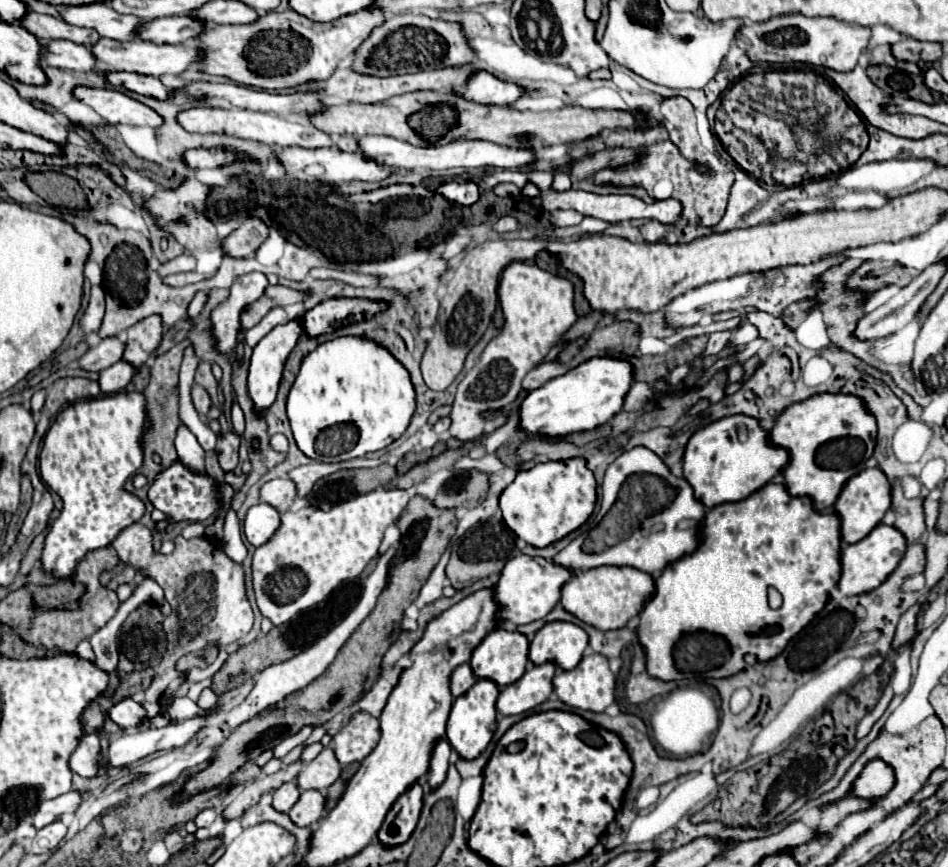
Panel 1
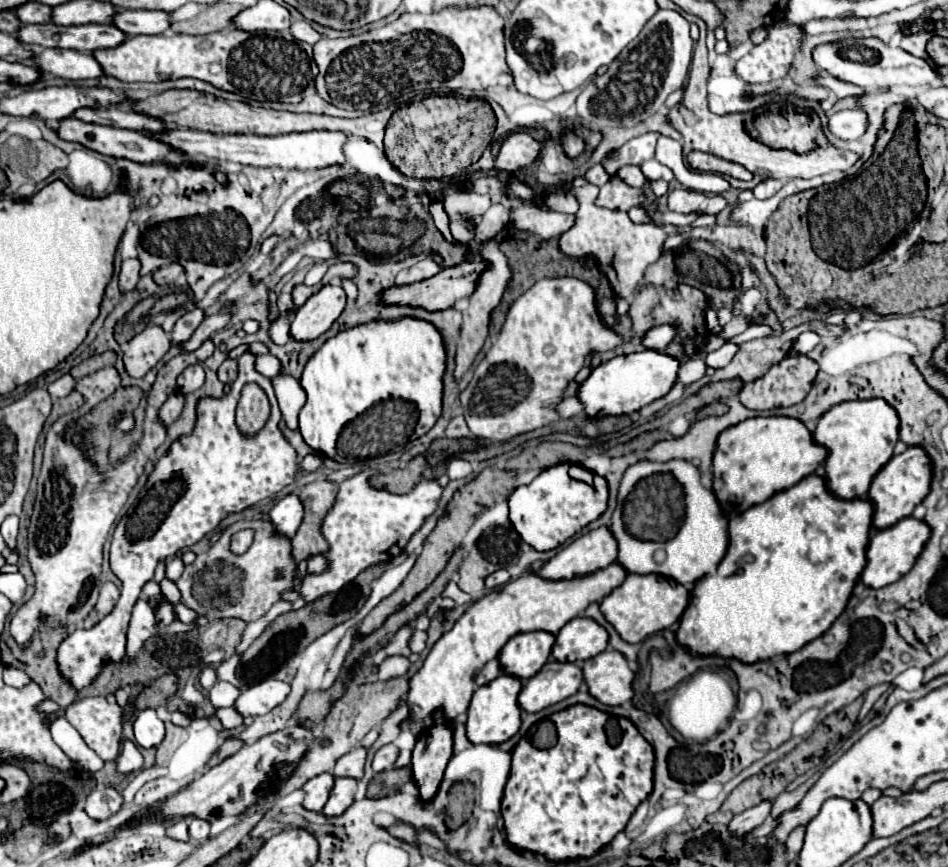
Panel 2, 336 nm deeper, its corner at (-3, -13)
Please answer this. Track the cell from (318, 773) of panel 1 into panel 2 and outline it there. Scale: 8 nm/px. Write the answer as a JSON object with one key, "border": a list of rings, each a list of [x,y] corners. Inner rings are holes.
{"border":[[[364,746],[352,748],[346,756],[342,756],[342,760],[338,760],[338,764],[334,766],[332,774],[336,778],[350,776],[350,778],[360,780],[364,776],[364,762],[366,762],[366,748]]]}

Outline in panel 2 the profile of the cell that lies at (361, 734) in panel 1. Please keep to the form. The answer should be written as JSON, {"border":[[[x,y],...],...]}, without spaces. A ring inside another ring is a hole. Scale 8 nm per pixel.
{"border":[[[386,744],[382,746],[376,756],[374,756],[374,762],[372,762],[372,768],[374,772],[382,772],[382,770],[390,770],[398,758],[400,750],[394,746],[394,744]]]}

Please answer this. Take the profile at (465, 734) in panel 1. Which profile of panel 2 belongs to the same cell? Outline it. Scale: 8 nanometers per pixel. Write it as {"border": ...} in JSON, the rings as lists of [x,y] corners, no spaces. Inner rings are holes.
{"border":[[[502,674],[490,684],[484,684],[474,692],[470,708],[468,708],[468,722],[466,722],[466,734],[472,744],[502,744],[518,732],[520,728],[520,706],[518,706],[520,688],[522,688],[520,678]]]}

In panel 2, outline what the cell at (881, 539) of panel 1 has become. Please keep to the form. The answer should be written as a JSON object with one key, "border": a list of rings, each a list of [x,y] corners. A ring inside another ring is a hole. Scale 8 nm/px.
{"border":[[[914,516],[902,518],[900,522],[896,522],[890,528],[876,530],[870,538],[870,544],[868,544],[868,552],[866,552],[868,564],[862,572],[862,582],[870,588],[882,588],[882,586],[888,586],[888,584],[896,582],[898,578],[902,578],[914,566],[914,562],[920,556],[928,538],[930,538],[928,524],[924,520],[914,518]]]}

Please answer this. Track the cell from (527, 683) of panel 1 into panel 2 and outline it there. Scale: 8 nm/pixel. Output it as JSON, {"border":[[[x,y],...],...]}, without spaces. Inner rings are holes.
{"border":[[[550,660],[538,674],[524,682],[524,688],[518,696],[520,708],[526,712],[540,712],[576,694],[582,682],[582,668],[572,662]]]}

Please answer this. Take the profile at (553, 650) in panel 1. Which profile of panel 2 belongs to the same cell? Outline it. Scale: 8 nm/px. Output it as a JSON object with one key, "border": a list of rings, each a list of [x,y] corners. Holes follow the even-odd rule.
{"border":[[[578,616],[570,620],[558,634],[552,656],[558,662],[578,662],[604,652],[608,646],[608,632],[596,620]]]}

